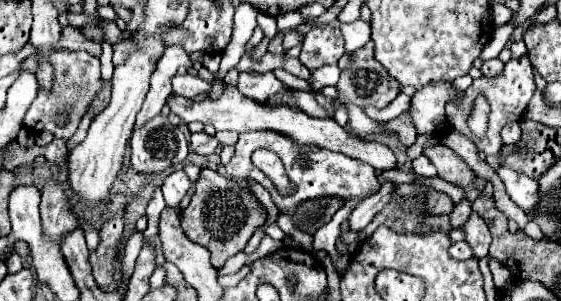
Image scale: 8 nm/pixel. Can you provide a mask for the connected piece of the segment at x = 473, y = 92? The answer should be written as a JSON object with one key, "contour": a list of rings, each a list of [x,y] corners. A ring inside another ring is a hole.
{"contour":[[[524,56],[524,58],[516,58],[516,60],[510,60],[510,62],[504,66],[504,70],[502,70],[500,76],[496,76],[496,78],[486,78],[486,76],[482,76],[482,78],[474,80],[472,86],[466,90],[466,96],[462,98],[460,104],[454,104],[454,102],[448,102],[448,104],[446,104],[446,114],[448,114],[450,122],[454,124],[454,126],[452,126],[454,130],[458,130],[460,134],[468,136],[468,138],[478,146],[478,150],[482,150],[482,152],[486,152],[486,154],[492,156],[492,154],[498,154],[500,148],[502,148],[502,142],[500,142],[500,130],[502,130],[502,126],[506,126],[508,122],[516,122],[516,120],[522,118],[522,114],[524,114],[524,110],[526,110],[526,106],[528,106],[528,100],[532,98],[534,90],[536,90],[536,84],[534,84],[534,74],[532,74],[532,64],[530,64],[530,60],[528,60],[526,56]],[[478,96],[484,96],[484,98],[488,100],[488,104],[490,104],[488,132],[486,132],[486,136],[482,136],[482,138],[474,136],[474,134],[468,130],[468,124],[466,124],[466,116],[470,114],[470,108],[474,106],[474,100],[476,100]]]}

